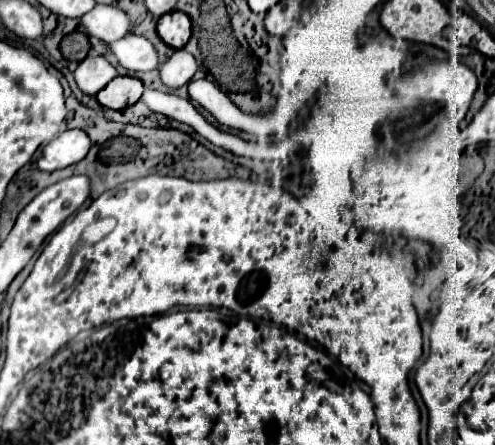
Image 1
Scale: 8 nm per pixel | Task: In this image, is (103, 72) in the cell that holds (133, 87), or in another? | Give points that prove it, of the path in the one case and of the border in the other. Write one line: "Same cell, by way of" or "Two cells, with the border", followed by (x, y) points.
Two cells, with the border (96, 96), (118, 75)

